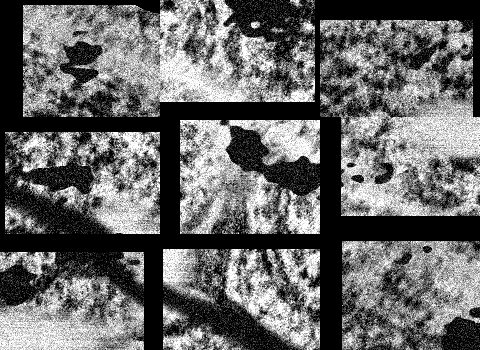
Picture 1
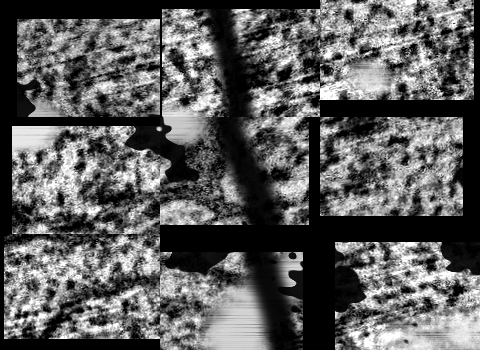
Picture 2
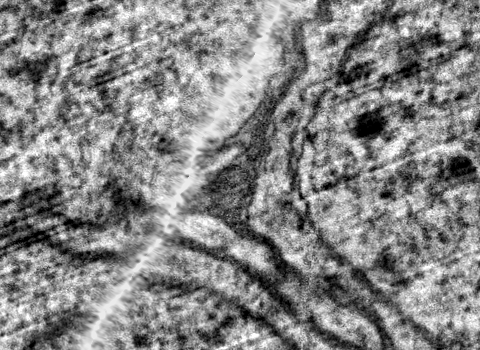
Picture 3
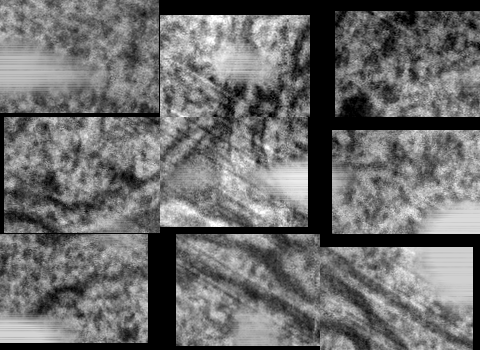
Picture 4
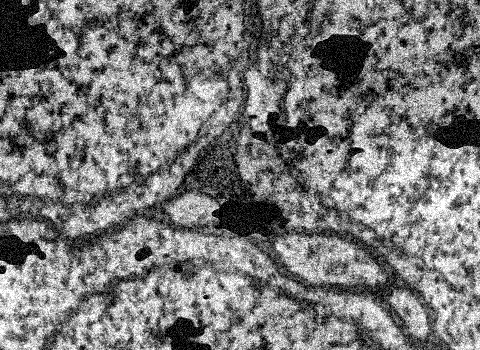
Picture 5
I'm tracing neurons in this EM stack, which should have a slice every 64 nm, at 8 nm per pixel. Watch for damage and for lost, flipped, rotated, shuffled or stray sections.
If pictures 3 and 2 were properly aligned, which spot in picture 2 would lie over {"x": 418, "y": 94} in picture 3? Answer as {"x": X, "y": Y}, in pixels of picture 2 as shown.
{"x": 320, "y": 55}

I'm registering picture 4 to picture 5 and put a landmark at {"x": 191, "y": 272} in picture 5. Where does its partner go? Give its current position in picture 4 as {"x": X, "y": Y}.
{"x": 190, "y": 276}

